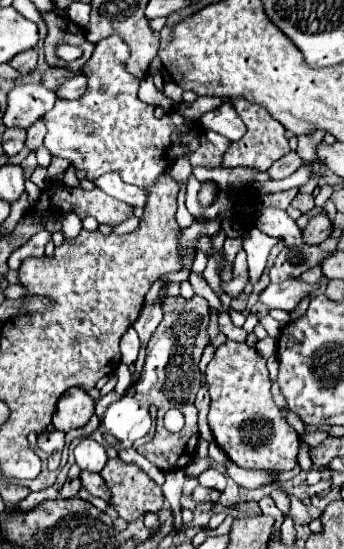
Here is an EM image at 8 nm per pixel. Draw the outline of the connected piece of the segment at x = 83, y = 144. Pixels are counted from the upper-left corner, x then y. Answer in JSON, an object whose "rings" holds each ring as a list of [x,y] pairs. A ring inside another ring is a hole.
{"rings":[[[112,35],[96,45],[88,65],[84,67],[84,75],[88,77],[86,93],[76,101],[58,99],[54,109],[50,109],[44,115],[44,121],[48,127],[48,133],[44,137],[44,145],[48,147],[48,151],[56,157],[68,159],[78,171],[86,173],[88,181],[96,181],[100,175],[104,175],[108,171],[120,171],[124,181],[128,181],[132,185],[142,185],[142,187],[154,187],[158,177],[162,173],[166,173],[168,167],[178,157],[186,157],[192,167],[200,167],[200,165],[208,167],[208,169],[222,167],[222,157],[224,157],[230,141],[226,137],[222,137],[220,133],[214,133],[212,129],[200,127],[198,121],[182,117],[178,111],[168,111],[158,119],[154,115],[154,107],[138,99],[140,79],[134,77],[132,73],[128,73],[128,69],[126,69],[128,55],[130,55],[130,49],[118,35]],[[192,131],[196,131],[196,139],[200,143],[200,147],[196,151],[190,151],[188,145],[184,143],[184,139]]]}

